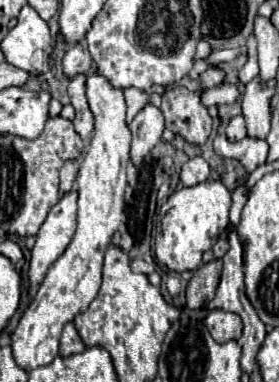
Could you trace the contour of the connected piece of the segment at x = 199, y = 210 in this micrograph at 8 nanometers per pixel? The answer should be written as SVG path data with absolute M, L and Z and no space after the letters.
M205 180L191 188L181 188L169 196L161 212L161 232L155 238L155 256L169 270L197 270L205 250L213 248L215 238L229 224L231 192L221 180Z

